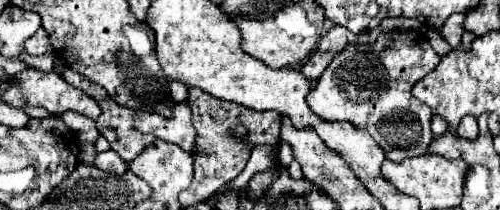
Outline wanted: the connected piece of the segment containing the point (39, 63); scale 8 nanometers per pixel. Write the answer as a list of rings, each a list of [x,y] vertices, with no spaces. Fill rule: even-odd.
[[[20,54],[20,58],[24,62],[28,62],[32,68],[42,70],[42,72],[50,72],[52,70],[52,62],[54,62],[54,56],[28,56],[28,54]]]

